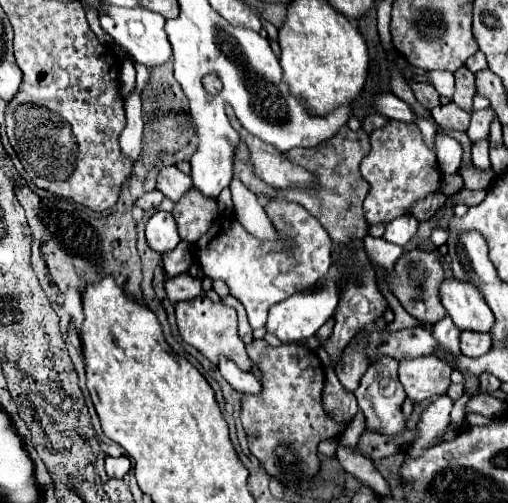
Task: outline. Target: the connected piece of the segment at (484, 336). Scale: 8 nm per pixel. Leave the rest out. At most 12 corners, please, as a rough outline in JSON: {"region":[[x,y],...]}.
{"region":[[462,331],[460,349],[480,357],[492,347],[490,333]]}

